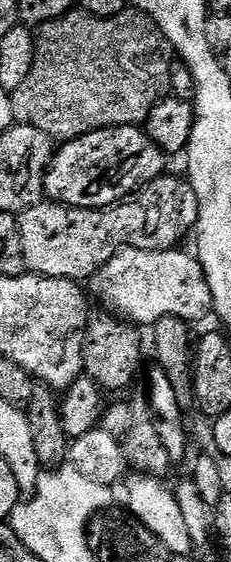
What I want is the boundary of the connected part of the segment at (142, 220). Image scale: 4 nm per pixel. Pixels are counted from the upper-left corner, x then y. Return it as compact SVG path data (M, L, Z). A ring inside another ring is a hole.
M170 175L157 176L133 198L108 208L67 208L65 204L43 202L21 213L18 216L18 225L20 242L24 242L27 269L39 276L86 282L125 247L146 251L177 249L182 244L182 236L188 235L189 232L191 235L198 227L198 199L189 179L177 180Z

